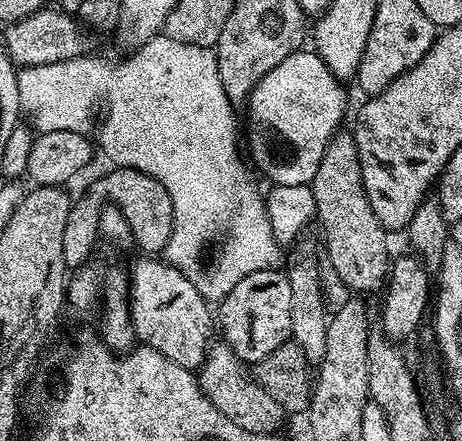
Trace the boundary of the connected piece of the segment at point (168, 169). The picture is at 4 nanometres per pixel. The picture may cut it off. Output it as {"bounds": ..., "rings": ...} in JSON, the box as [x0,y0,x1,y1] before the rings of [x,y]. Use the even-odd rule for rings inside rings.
{"bounds":[17,32,281,300],"rings":[[[160,32],[155,37],[150,38],[145,45],[134,52],[126,55],[124,62],[119,62],[114,66],[111,62],[106,62],[103,58],[91,58],[92,56],[84,56],[81,58],[70,58],[69,60],[61,60],[57,64],[37,64],[36,66],[24,66],[17,73],[17,92],[19,93],[19,104],[24,115],[31,114],[30,121],[33,123],[34,129],[39,134],[45,132],[77,132],[84,133],[91,122],[91,113],[99,106],[99,98],[103,98],[103,102],[107,107],[103,110],[103,127],[99,130],[99,142],[97,138],[97,146],[103,149],[105,157],[111,161],[112,167],[127,167],[129,169],[137,169],[143,173],[147,173],[153,179],[160,181],[165,186],[169,197],[173,204],[173,226],[172,235],[169,236],[167,247],[165,249],[166,261],[176,266],[189,281],[197,288],[197,292],[201,292],[201,296],[208,300],[222,300],[226,294],[233,292],[233,288],[241,280],[245,280],[245,276],[249,276],[249,272],[261,272],[262,270],[270,270],[278,267],[279,250],[281,244],[273,236],[273,228],[269,224],[269,216],[267,215],[267,204],[264,195],[259,194],[257,187],[251,183],[251,178],[247,175],[247,170],[243,167],[243,158],[239,155],[239,146],[241,142],[241,130],[235,127],[236,107],[232,106],[229,96],[225,96],[225,88],[221,88],[221,76],[217,68],[217,60],[212,47],[198,46],[197,44],[181,44],[181,40],[173,40],[166,34]],[[218,230],[224,230],[227,238],[231,242],[227,242],[219,250],[219,255],[215,258],[215,266],[207,266],[203,270],[203,245],[214,236]]]}

